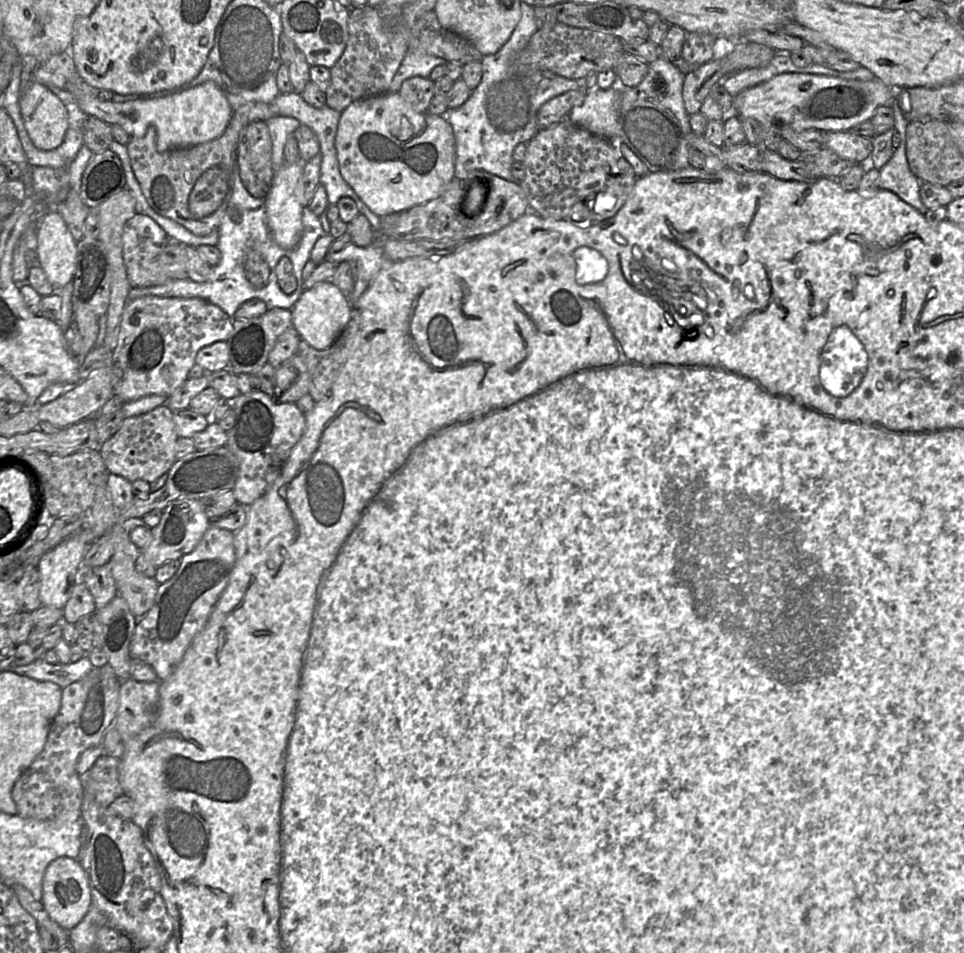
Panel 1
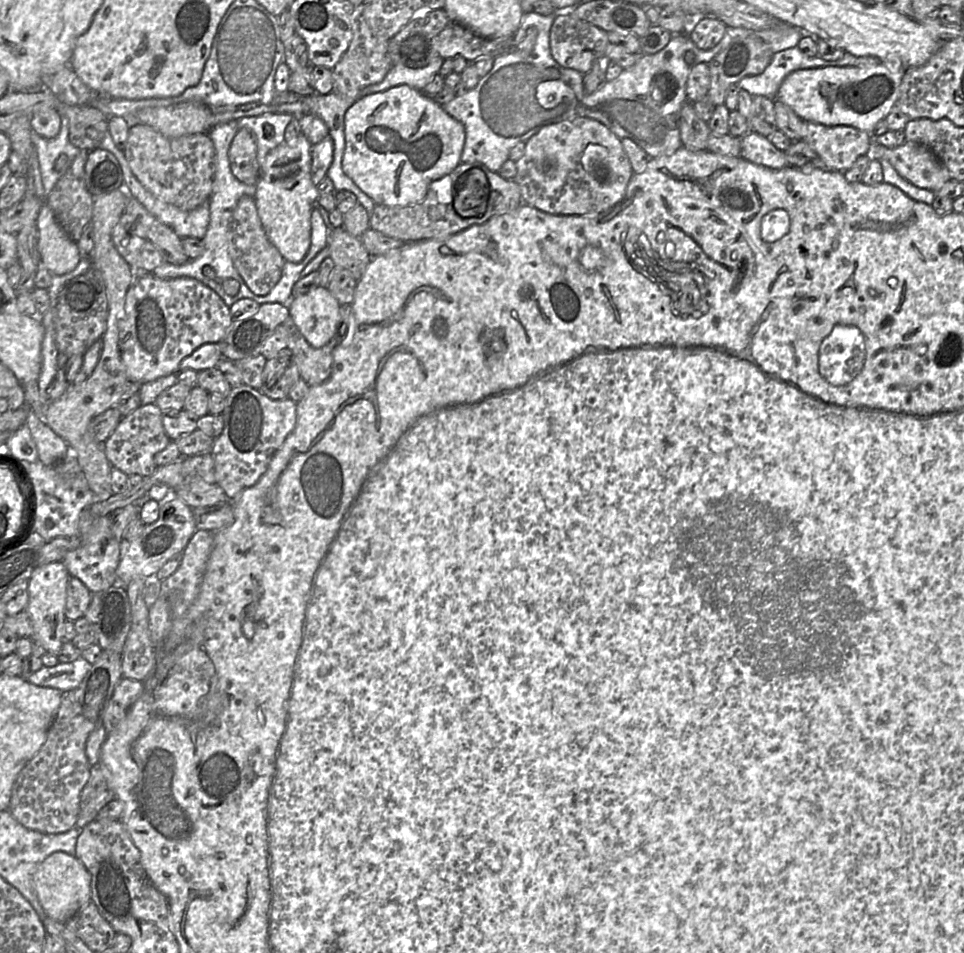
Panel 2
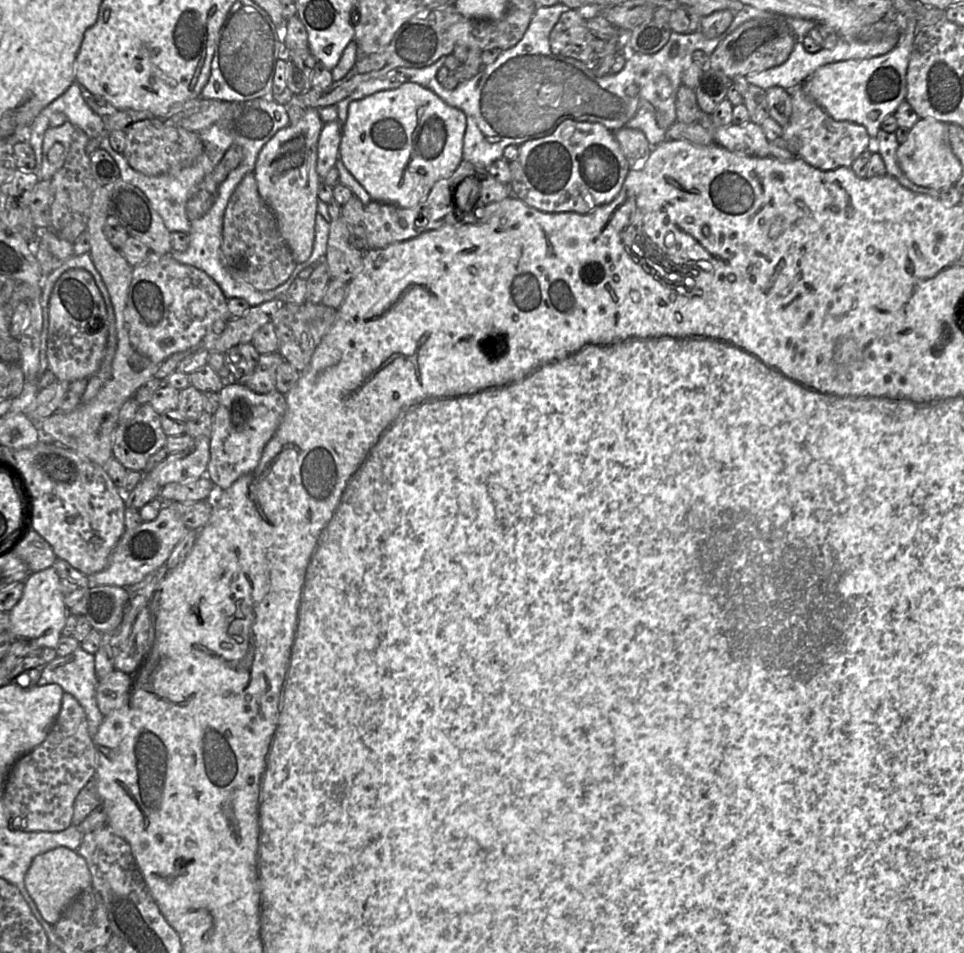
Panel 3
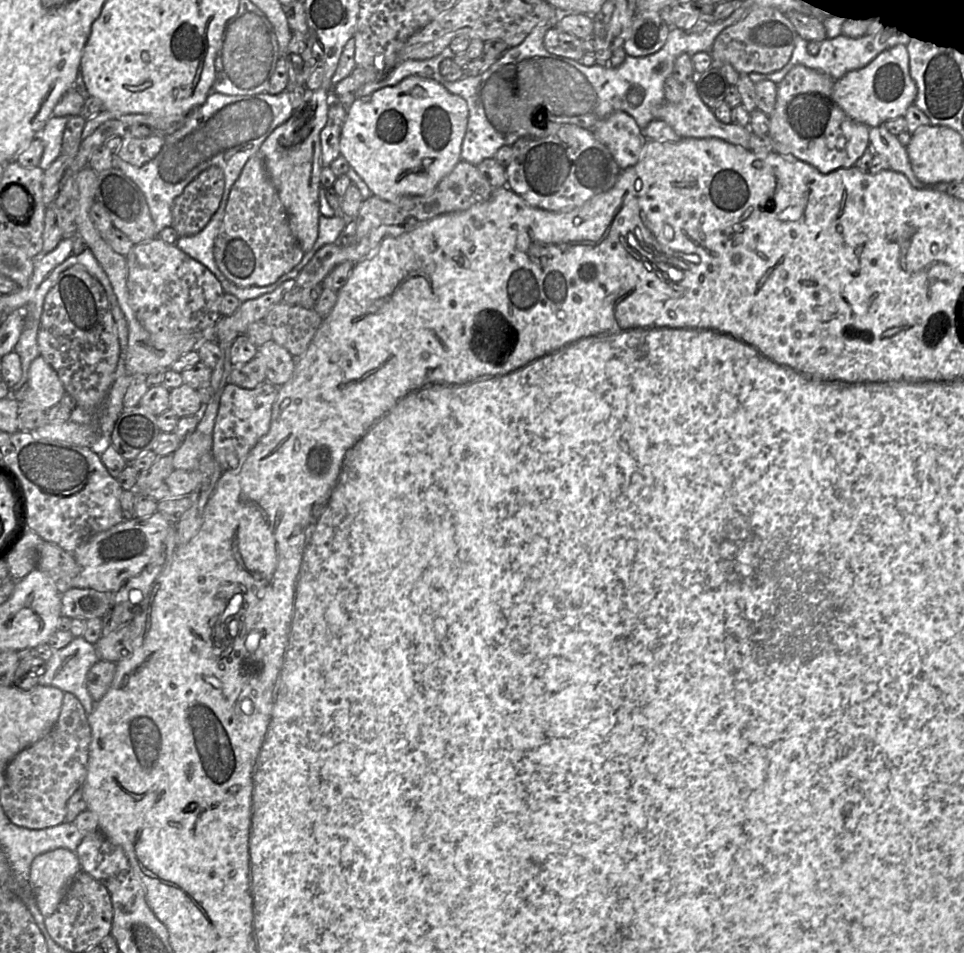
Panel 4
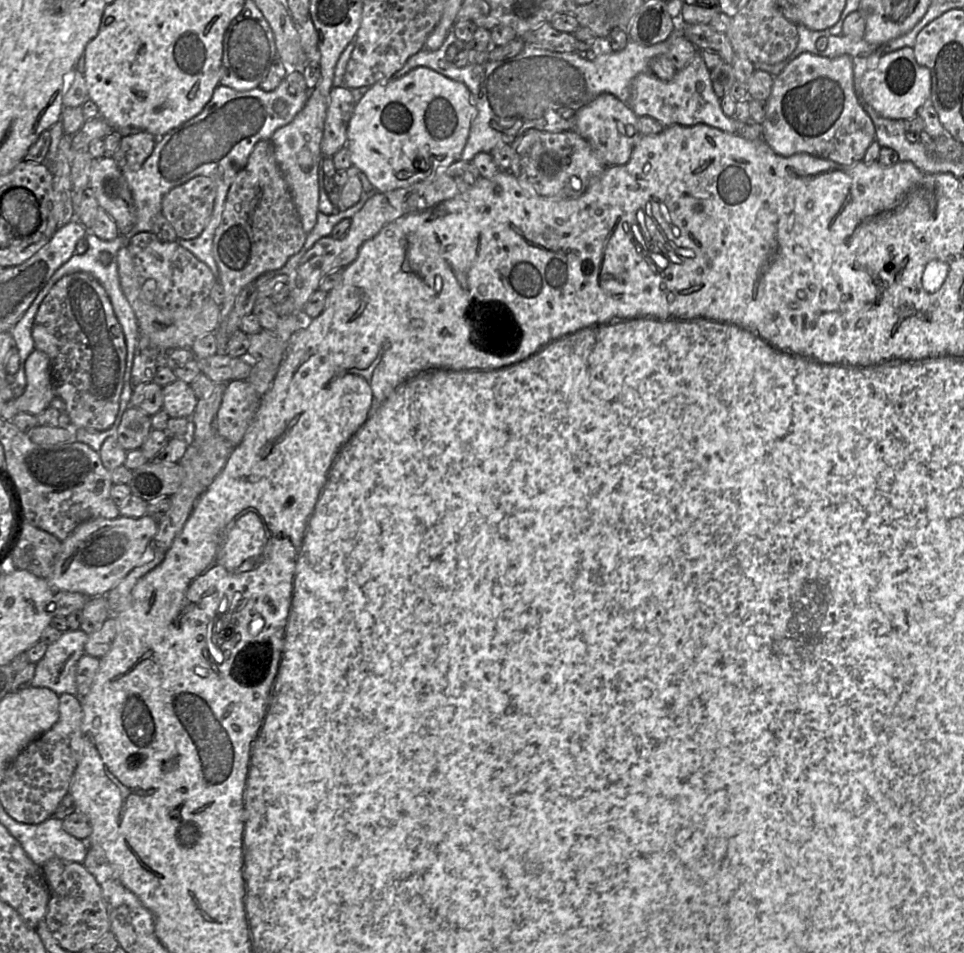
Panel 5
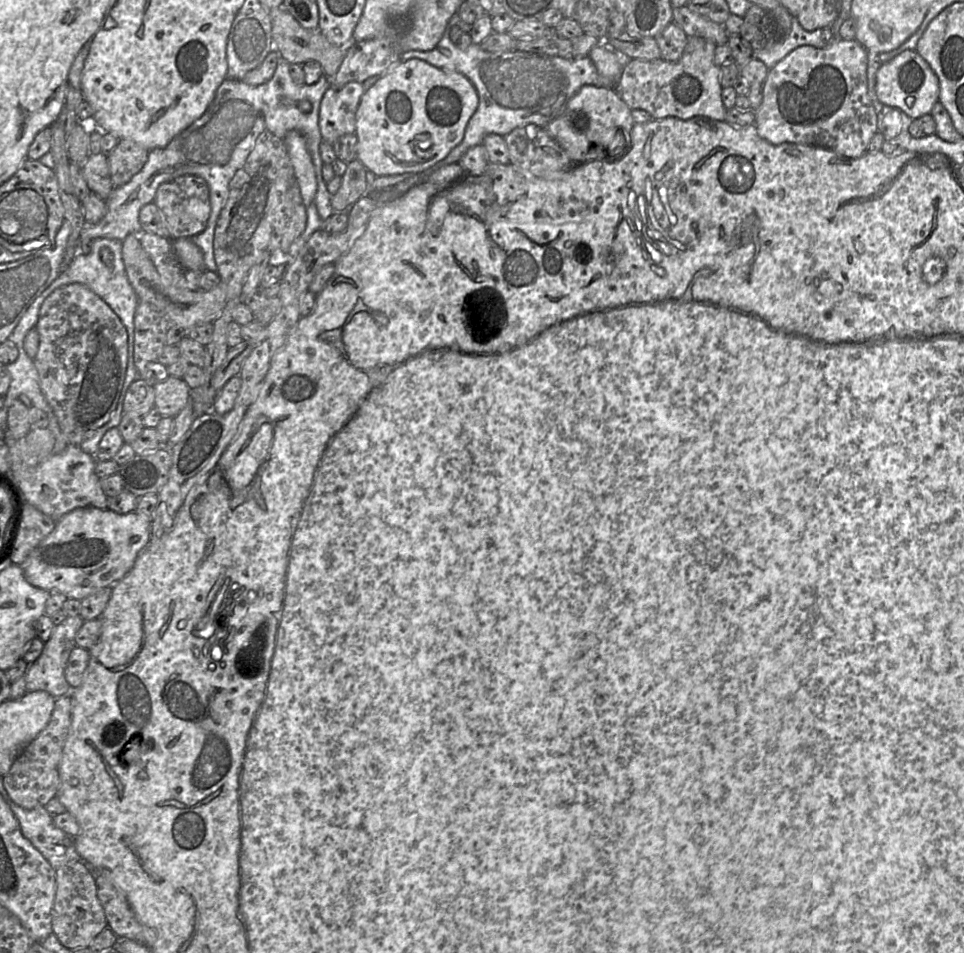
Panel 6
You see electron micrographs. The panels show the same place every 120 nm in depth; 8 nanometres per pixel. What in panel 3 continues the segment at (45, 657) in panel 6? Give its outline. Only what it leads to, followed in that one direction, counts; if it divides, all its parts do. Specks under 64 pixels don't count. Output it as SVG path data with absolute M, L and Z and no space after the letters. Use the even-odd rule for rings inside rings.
M79 646L71 654L56 656L46 664L37 686L58 684L64 692L73 695L86 713L89 735L93 739L104 719L96 701L97 683L95 657Z

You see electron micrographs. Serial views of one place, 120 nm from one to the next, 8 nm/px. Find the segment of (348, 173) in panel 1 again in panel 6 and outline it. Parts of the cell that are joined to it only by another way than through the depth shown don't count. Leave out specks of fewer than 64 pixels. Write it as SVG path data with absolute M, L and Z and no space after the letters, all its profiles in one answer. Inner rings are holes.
M420 59L399 61L362 96L356 116L356 158L377 176L427 173L460 144L478 102L474 85L464 75L437 68Z

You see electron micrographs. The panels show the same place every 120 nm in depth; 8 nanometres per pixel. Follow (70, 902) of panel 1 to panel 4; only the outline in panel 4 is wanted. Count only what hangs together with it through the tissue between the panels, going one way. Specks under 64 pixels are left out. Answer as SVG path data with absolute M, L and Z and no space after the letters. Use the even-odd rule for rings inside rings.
M65 848L45 852L33 860L28 884L45 918L56 911L74 877L81 870L76 852Z

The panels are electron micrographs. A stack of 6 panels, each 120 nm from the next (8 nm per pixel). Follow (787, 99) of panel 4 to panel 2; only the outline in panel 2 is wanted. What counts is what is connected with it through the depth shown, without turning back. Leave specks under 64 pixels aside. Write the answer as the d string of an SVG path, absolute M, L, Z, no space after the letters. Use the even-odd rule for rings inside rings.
M804 121L805 135L802 141L806 142L820 157L824 166L828 170L832 171L845 171L850 168L858 157L866 154L871 154L872 136L865 131L857 129L853 126L838 125L838 126L826 126L815 122Z

